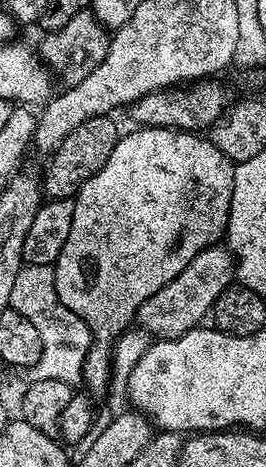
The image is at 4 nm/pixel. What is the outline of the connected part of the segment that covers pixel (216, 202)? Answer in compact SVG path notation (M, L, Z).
M136 127L134 131L128 136L127 133L120 135L117 146L113 146L113 154L109 154L109 162L105 162L105 166L101 166L101 170L75 193L69 242L65 242L65 250L61 250L53 265L57 298L83 319L92 337L98 341L87 353L82 378L82 383L87 384L86 391L95 398L109 388L108 345L132 327L139 307L153 298L161 286L173 282L197 254L224 239L233 198L235 164L221 154L206 135L172 128Z

